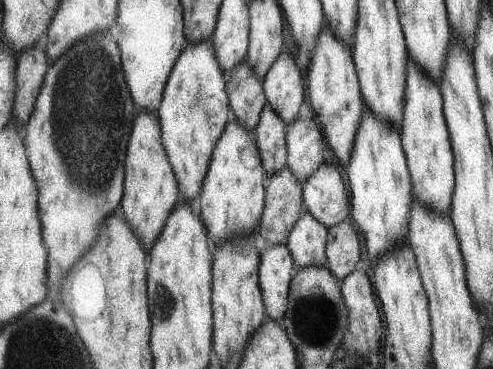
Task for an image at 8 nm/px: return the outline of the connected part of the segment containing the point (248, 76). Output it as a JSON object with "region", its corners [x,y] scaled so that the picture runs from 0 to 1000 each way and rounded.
{"region":[[[499,163],[471,182],[458,211],[458,257],[465,295],[483,333],[511,358],[523,339],[531,290],[542,279],[529,214],[519,209]]]}

